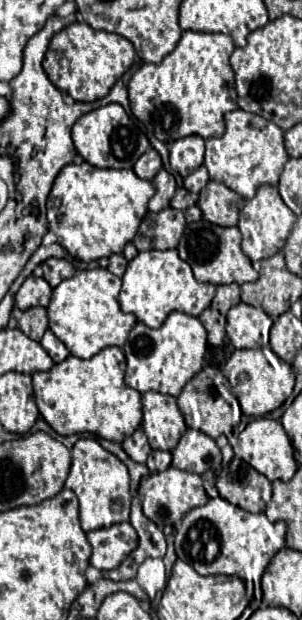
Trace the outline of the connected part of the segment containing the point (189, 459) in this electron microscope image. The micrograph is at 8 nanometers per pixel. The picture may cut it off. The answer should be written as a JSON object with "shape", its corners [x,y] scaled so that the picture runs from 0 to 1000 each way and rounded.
{"shape":[[[636,690],[603,700],[589,719],[570,726],[570,752],[609,761],[669,765],[695,755],[722,755],[728,742],[735,735],[715,713],[675,697]]]}

